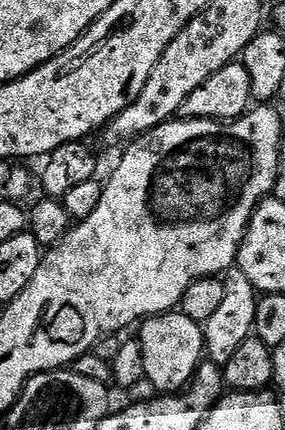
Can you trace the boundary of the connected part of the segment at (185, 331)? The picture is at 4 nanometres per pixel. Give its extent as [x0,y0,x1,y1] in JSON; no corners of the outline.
[139,312,206,396]

